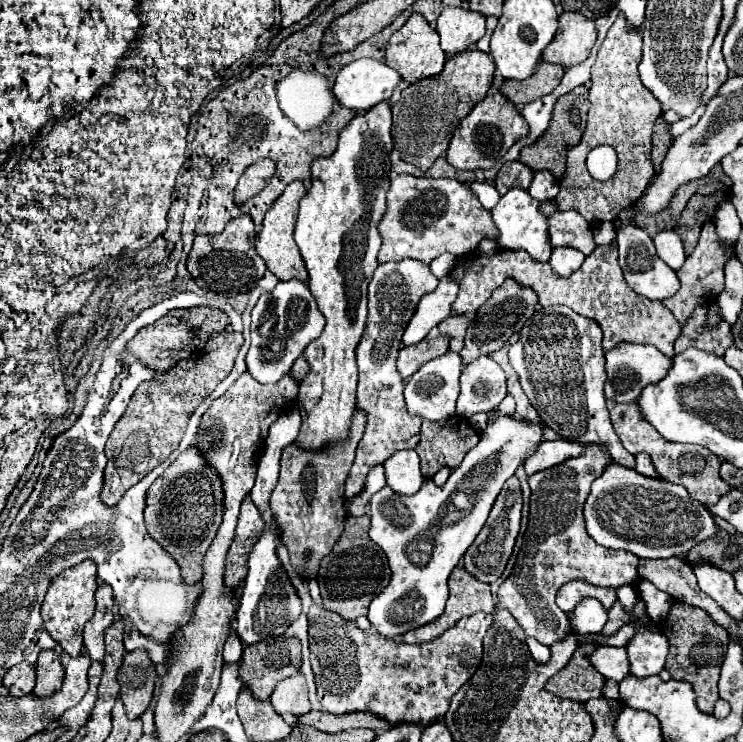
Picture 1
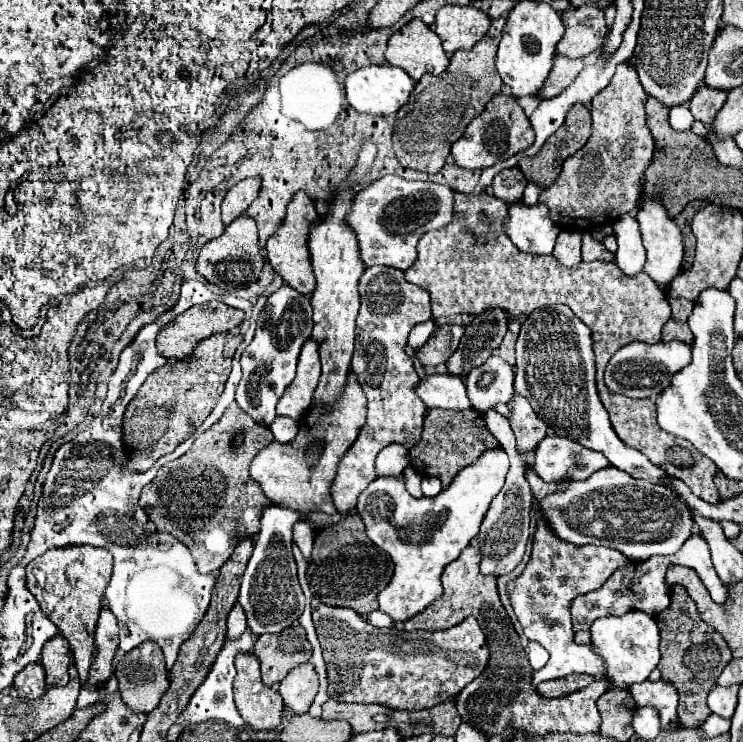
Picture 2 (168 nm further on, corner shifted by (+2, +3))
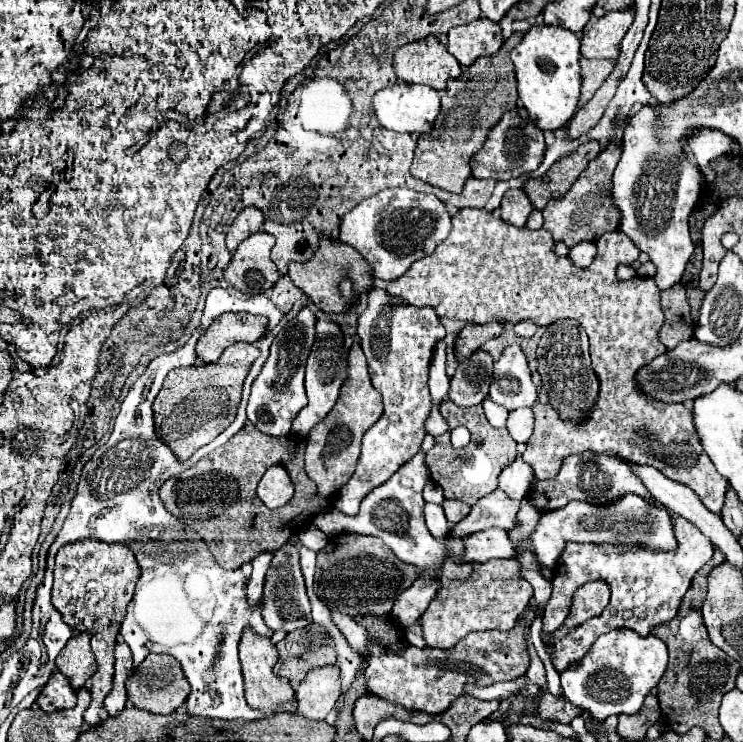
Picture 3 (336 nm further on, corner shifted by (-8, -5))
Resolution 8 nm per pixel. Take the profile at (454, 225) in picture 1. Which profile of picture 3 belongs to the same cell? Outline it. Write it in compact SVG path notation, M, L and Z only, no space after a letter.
M383 189L361 201L341 221L339 241L355 247L371 265L377 279L393 281L401 277L417 259L431 255L435 245L447 239L451 231L451 215L441 199L411 189Z

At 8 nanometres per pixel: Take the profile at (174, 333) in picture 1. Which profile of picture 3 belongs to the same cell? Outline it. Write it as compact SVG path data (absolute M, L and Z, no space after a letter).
M223 313L213 319L195 345L195 355L201 363L215 363L225 347L247 341L253 343L265 335L267 319L249 313Z

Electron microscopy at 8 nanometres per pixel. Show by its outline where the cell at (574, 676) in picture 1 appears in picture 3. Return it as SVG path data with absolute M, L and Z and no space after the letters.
M543 693L541 695L541 703L539 703L539 715L543 719L549 721L557 721L557 723L571 723L573 717L583 715L583 709L575 709L575 705L571 705L571 701L567 701L567 697L563 695L553 695L553 693Z

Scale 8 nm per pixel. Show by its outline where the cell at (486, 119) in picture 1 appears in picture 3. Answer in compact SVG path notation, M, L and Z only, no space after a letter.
M513 109L507 111L501 121L487 133L487 141L483 143L477 157L471 159L473 177L477 179L497 179L507 181L511 177L519 177L523 173L531 173L539 167L545 153L545 141L543 131L527 117L525 109Z

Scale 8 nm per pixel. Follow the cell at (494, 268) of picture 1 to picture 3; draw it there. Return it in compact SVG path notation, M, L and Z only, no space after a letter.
M459 209L453 217L453 229L449 237L435 247L435 251L411 265L411 269L401 275L399 279L385 283L389 295L403 297L405 303L415 307L435 307L439 317L445 319L459 319L467 323L487 323L487 321L503 321L503 323L519 323L519 321L533 321L535 325L551 325L560 319L575 319L583 325L589 335L589 351L593 369L599 377L599 399L593 407L593 413L587 423L573 425L559 419L551 405L541 405L539 401L533 405L535 413L535 429L531 439L527 441L527 449L523 453L523 461L527 461L537 479L551 479L559 473L561 461L567 455L593 451L593 453L607 453L617 455L625 461L653 465L663 475L673 481L679 481L693 489L703 505L713 513L721 513L723 497L727 491L727 479L715 471L715 465L703 451L699 437L693 429L691 411L683 403L661 403L651 401L643 393L639 393L633 377L635 371L661 353L667 347L659 341L659 329L663 327L663 309L659 305L659 289L653 277L633 277L629 281L621 281L615 275L619 263L631 265L639 259L641 251L635 243L621 231L603 233L597 241L597 257L587 269L577 269L567 257L557 257L553 253L553 237L545 229L531 231L529 227L513 227L507 225L499 215L487 209Z

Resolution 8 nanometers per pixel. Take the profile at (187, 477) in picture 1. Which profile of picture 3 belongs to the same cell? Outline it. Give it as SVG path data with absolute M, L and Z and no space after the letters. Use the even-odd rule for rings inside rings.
M247 423L223 447L211 451L183 473L167 479L159 489L159 497L173 517L179 517L187 529L207 543L211 555L223 569L239 569L259 553L277 551L279 545L327 507L327 501L317 495L315 483L303 471L303 447L305 439L301 437L271 437L261 433L253 423ZM275 463L287 465L295 495L287 505L271 511L265 505L261 507L255 485Z

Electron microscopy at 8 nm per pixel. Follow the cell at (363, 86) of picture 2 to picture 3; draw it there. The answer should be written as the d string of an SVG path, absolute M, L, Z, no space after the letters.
M395 83L391 87L383 87L371 99L371 109L377 121L391 131L399 133L427 133L433 127L437 113L441 111L439 91L427 85L411 85L411 83Z

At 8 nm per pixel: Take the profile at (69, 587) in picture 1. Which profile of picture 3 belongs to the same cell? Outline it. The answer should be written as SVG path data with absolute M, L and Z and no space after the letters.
M85 539L59 549L55 557L53 575L53 607L61 613L63 621L73 631L91 633L91 651L97 661L97 671L91 677L91 703L83 717L87 725L99 725L99 711L103 707L103 699L113 687L113 645L117 641L121 619L125 617L127 601L131 601L135 583L139 579L139 565L129 547L125 545L105 545L95 539Z

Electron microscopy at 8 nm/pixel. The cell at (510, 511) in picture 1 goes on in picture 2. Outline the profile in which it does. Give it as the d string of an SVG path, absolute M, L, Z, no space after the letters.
M487 411L485 419L489 423L489 431L497 437L499 445L503 447L503 451L509 455L511 459L511 469L507 473L507 481L503 485L503 489L499 491L499 495L491 501L491 507L481 523L481 531L479 531L479 549L483 553L483 561L481 561L481 573L483 575L507 575L511 573L523 559L525 555L525 545L529 541L529 513L531 513L531 503L533 503L533 493L529 489L529 483L523 477L525 471L525 463L517 453L515 447L515 435L511 431L511 425L507 421L507 417Z

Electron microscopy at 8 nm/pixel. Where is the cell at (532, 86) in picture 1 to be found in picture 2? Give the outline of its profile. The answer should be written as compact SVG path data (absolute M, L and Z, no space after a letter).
M557 55L557 61L553 63L553 73L549 75L549 81L545 81L545 89L541 93L543 99L557 97L563 89L567 89L575 77L585 67L583 59L569 59L565 55Z

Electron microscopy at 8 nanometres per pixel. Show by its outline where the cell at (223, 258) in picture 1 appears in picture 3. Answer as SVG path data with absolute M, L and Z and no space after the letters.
M265 231L253 233L251 237L247 237L247 241L241 241L227 269L223 271L223 279L237 291L249 295L271 289L279 279L277 267L269 257L273 245L275 237Z

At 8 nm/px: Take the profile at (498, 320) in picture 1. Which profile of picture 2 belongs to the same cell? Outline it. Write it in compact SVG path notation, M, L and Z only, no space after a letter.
M489 309L475 317L475 321L465 327L459 349L447 359L447 373L457 377L467 377L471 369L487 361L495 347L501 345L507 331L509 317L501 309Z

